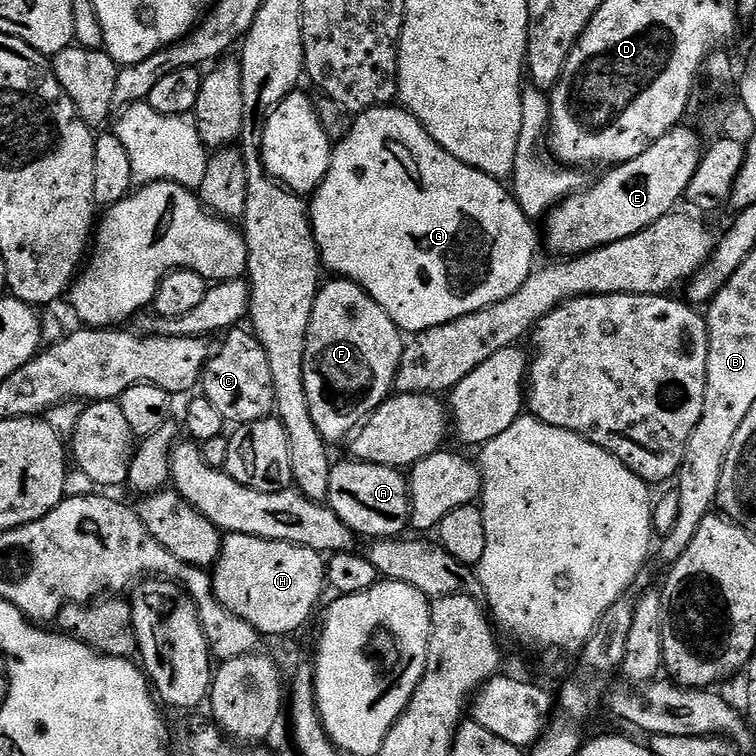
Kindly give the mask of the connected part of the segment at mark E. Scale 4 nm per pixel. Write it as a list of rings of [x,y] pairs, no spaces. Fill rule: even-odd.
[[[684,127],[670,129],[665,136],[642,150],[638,158],[611,167],[597,184],[589,188],[587,185],[560,201],[543,221],[543,247],[545,244],[556,258],[581,256],[595,248],[610,246],[610,242],[622,242],[622,238],[646,230],[646,226],[673,211],[679,205],[676,203],[685,199],[690,178],[694,178],[694,170],[698,170],[702,155],[701,133]]]

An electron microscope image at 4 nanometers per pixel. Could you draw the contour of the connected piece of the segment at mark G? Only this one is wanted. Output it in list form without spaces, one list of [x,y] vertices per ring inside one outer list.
[[[385,106],[382,108],[372,108],[368,112],[361,112],[352,121],[352,129],[345,134],[341,140],[335,141],[332,149],[332,161],[328,167],[326,178],[316,187],[316,191],[310,196],[310,215],[312,218],[312,229],[316,235],[316,244],[320,247],[320,263],[325,269],[332,271],[331,275],[336,278],[352,280],[362,290],[366,290],[366,294],[370,298],[374,298],[374,302],[378,302],[382,306],[382,310],[386,310],[386,314],[390,314],[390,318],[404,334],[415,334],[425,332],[434,326],[442,326],[446,322],[454,322],[458,318],[462,318],[466,314],[474,314],[478,310],[482,310],[486,306],[494,306],[498,302],[502,302],[506,298],[510,298],[510,294],[514,294],[514,290],[518,290],[522,286],[522,282],[526,282],[526,278],[534,271],[536,260],[536,244],[538,248],[538,232],[532,229],[533,221],[529,216],[520,209],[515,195],[501,181],[496,180],[490,174],[482,174],[482,170],[474,170],[474,166],[466,166],[466,162],[458,162],[458,158],[454,158],[454,154],[450,154],[443,146],[437,142],[433,136],[426,131],[418,122],[418,118],[414,118],[411,114],[400,106]]]

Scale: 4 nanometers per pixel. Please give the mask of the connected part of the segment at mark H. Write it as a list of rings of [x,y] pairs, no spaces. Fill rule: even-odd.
[[[227,533],[211,569],[212,589],[242,622],[250,622],[261,637],[291,637],[312,616],[320,595],[326,592],[326,560],[300,544],[254,538],[250,534]]]

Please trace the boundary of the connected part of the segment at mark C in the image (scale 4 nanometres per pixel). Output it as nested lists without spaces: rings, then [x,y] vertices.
[[[237,326],[223,337],[220,349],[213,351],[208,358],[202,377],[202,394],[210,398],[210,402],[222,414],[222,418],[232,426],[249,424],[255,420],[262,420],[273,415],[276,403],[274,402],[274,378],[270,378],[270,361],[266,358],[266,350],[261,346],[251,331]]]

